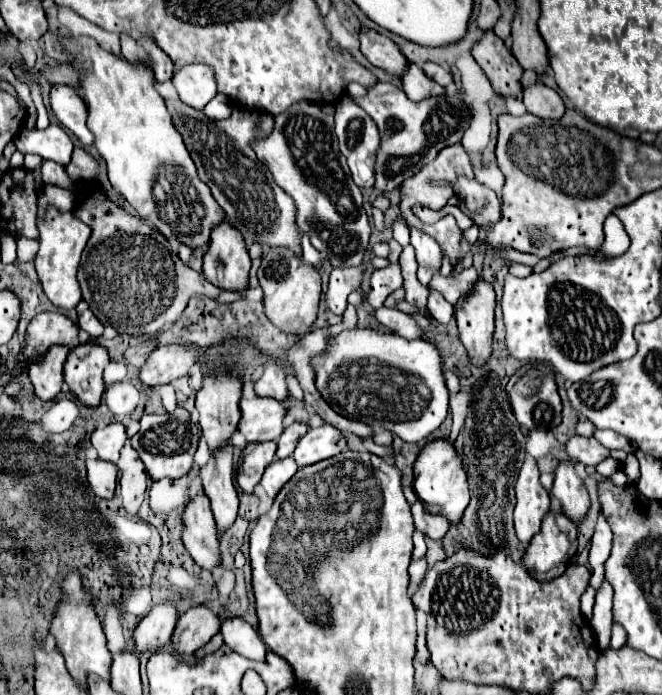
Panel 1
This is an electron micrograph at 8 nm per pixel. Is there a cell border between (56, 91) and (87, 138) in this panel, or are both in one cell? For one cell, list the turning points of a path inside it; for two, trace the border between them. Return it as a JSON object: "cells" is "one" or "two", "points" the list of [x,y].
{"cells":"one","points":[[64,117]]}

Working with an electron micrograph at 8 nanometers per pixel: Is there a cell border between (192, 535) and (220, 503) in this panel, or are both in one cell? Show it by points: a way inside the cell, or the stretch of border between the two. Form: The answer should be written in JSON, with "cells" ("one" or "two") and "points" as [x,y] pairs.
{"cells":"two","points":[[204,491],[205,496],[207,496],[207,498],[209,498],[210,500],[210,507],[213,511],[213,516],[217,525],[218,533],[221,534]]}

